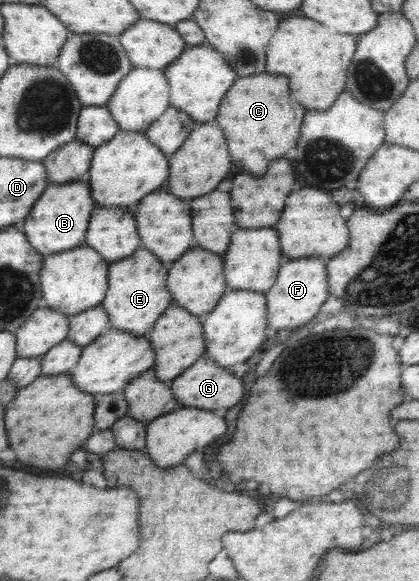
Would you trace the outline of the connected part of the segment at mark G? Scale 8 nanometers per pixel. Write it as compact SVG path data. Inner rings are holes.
M204 354L194 364L185 369L171 384L172 392L177 402L183 407L193 407L203 410L219 410L219 408L231 408L243 398L243 382L235 378L229 370L218 366L216 362Z

